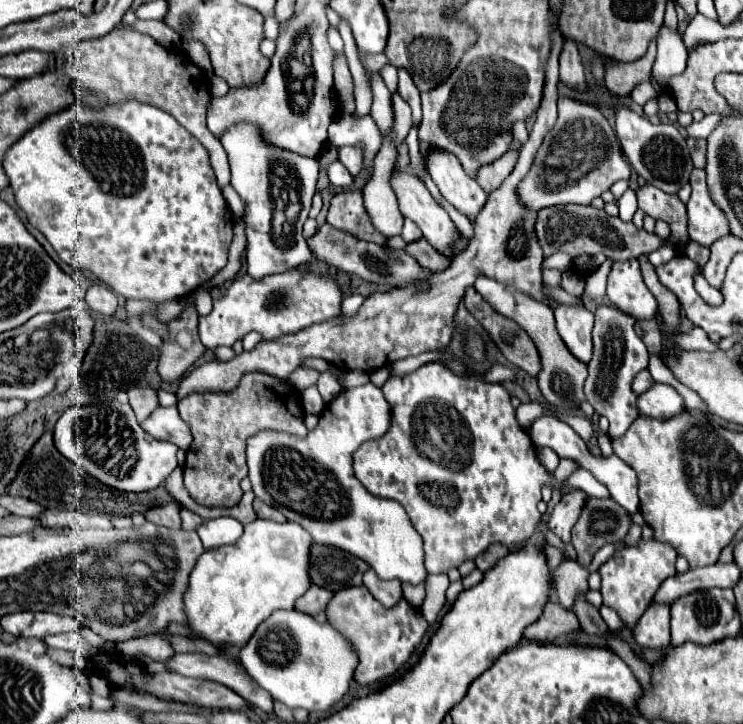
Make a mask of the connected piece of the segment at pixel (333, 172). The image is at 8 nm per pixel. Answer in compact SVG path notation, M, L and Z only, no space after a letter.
M334 160L326 166L326 172L328 172L328 180L332 186L340 186L340 188L348 188L352 184L352 176L348 174L348 170L344 168L342 162Z

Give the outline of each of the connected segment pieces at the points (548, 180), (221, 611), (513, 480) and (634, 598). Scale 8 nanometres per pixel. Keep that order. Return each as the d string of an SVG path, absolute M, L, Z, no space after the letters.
M560 96L558 120L544 136L532 170L528 170L528 174L520 180L516 194L520 194L520 200L530 210L562 204L590 204L616 180L628 180L630 170L632 168L620 150L620 142L602 112L592 104L574 100L570 96Z
M254 520L244 528L242 538L232 546L220 546L214 550L206 550L188 582L188 590L184 594L184 608L188 616L188 626L194 634L202 636L204 640L212 642L214 646L234 646L242 648L248 638L252 638L254 630L264 622L274 610L292 610L294 602L312 586L310 574L308 574L308 558L310 558L310 546L312 536L296 522L284 522L278 524L274 520Z
M432 362L426 366L420 366L418 370L406 374L406 376L396 376L392 374L384 384L382 384L382 394L388 400L388 404L392 406L392 426L386 432L386 436L378 438L378 440L368 440L364 442L356 452L354 452L354 472L356 478L362 482L362 486L378 496L378 498L390 498L396 500L398 504L402 504L402 508L406 510L412 526L416 528L416 532L422 536L424 540L424 554L426 554L426 570L430 574L444 574L450 568L458 568L464 560L468 558L476 558L478 554L482 554L490 544L500 542L508 548L518 548L522 546L526 540L530 540L530 536L536 530L536 524L540 522L540 512L536 508L536 504L542 500L540 490L544 486L550 486L552 490L560 488L560 484L556 482L556 478L538 462L536 458L536 448L530 440L530 436L526 434L526 430L522 430L516 422L514 416L514 408L510 404L510 396L508 392L500 386L500 384L488 384L478 376L456 376L452 374L442 362Z
M640 540L638 546L624 546L624 550L620 548L598 570L602 576L600 594L604 598L604 606L616 610L628 628L636 626L644 610L652 604L652 594L656 594L656 590L660 588L660 582L676 574L676 568L674 568L676 556L678 554L676 550L672 550L672 546L658 540Z

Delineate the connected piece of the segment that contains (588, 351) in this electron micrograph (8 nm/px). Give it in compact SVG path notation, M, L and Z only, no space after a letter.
M556 304L552 306L556 330L568 350L580 360L590 362L592 360L592 322L594 314L584 306L572 306L572 304Z

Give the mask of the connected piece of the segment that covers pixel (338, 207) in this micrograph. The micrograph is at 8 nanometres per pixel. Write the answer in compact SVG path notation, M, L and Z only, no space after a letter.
M346 190L332 198L328 210L328 224L338 230L350 232L352 236L362 238L366 242L386 242L386 238L380 232L376 232L376 228L370 224L370 218L362 206L360 190Z

